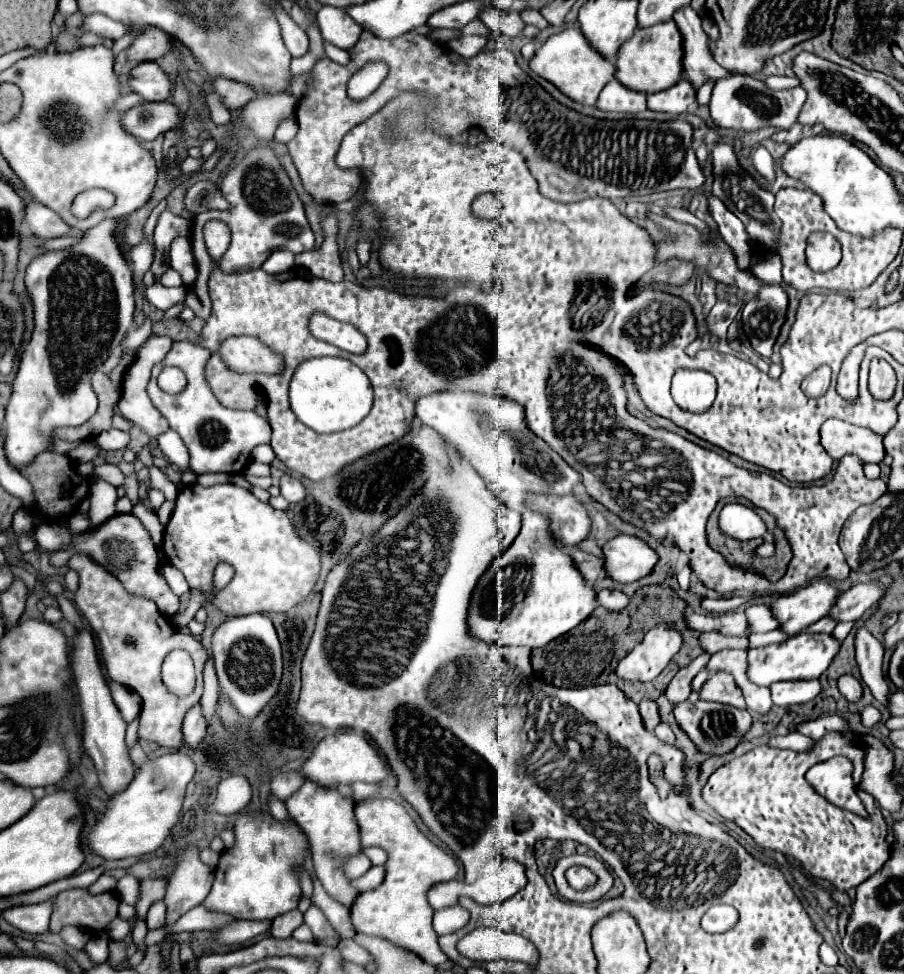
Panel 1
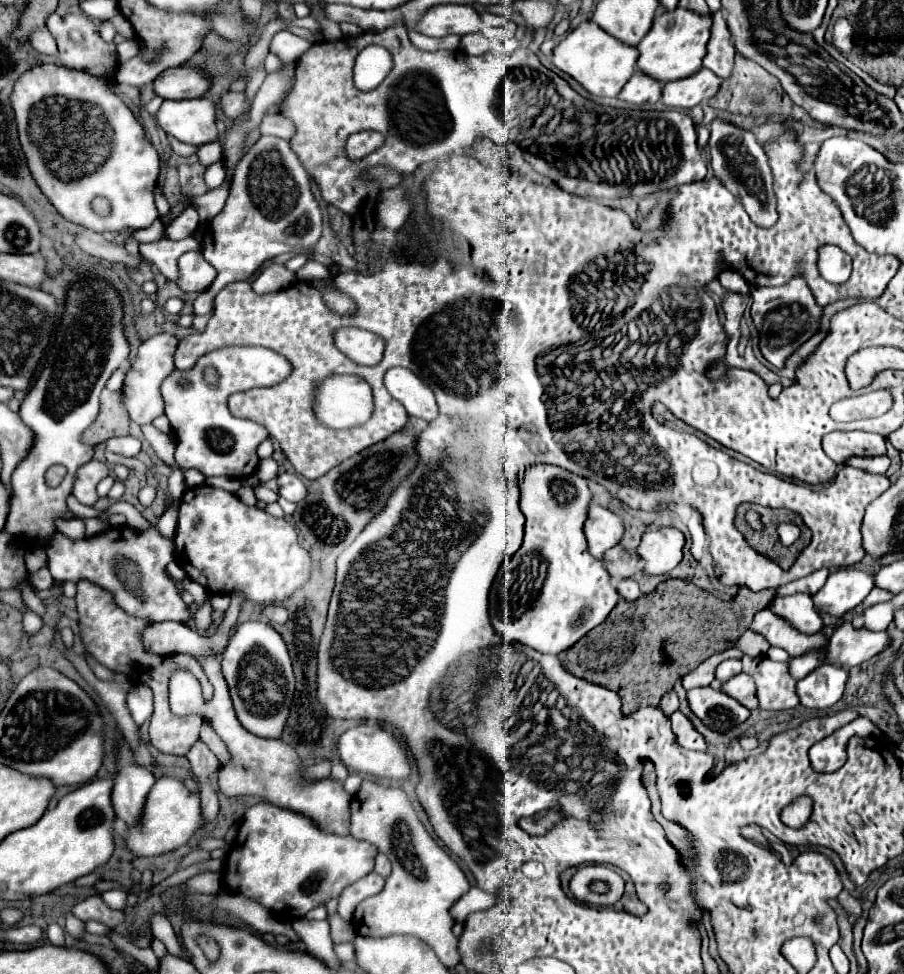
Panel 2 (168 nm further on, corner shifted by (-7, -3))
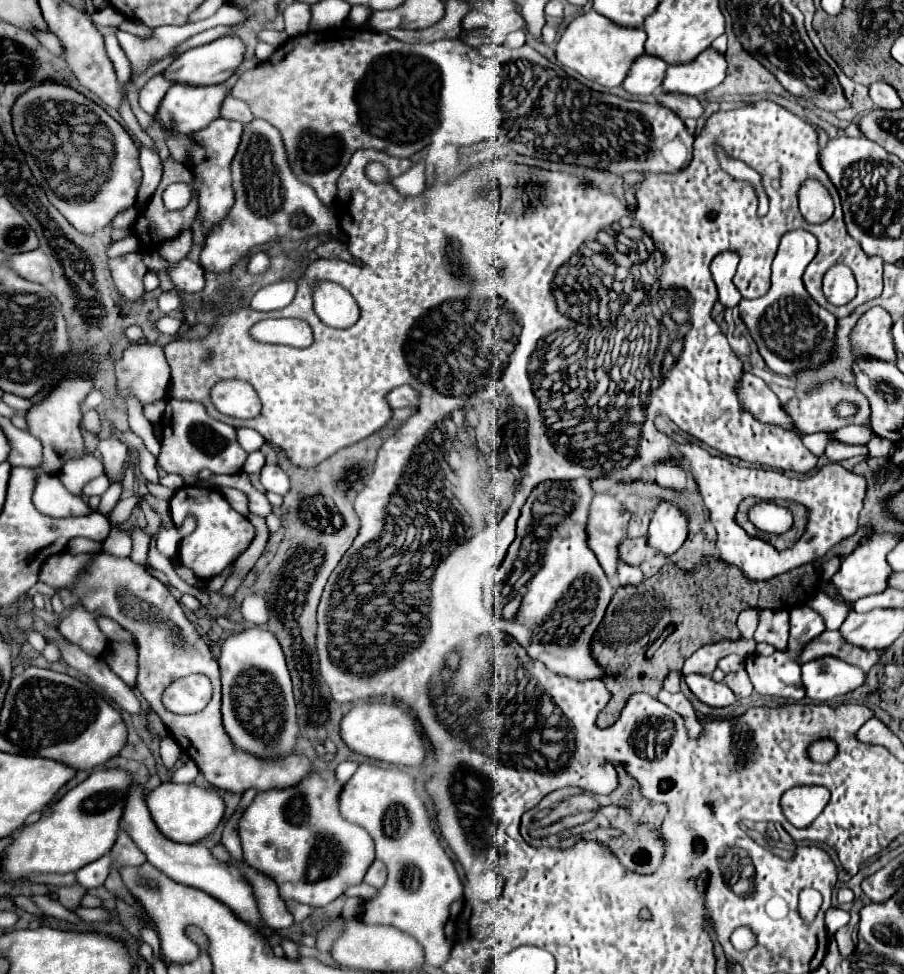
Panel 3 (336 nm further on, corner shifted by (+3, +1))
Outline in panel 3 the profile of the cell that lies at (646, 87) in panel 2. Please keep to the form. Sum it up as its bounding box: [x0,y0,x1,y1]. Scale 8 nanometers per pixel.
[623,56,667,96]

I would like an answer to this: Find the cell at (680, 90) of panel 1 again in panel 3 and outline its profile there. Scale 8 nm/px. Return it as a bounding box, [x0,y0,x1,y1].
[663,48,725,96]

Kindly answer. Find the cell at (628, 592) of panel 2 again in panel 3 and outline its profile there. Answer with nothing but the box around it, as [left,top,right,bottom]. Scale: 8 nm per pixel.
[617,562,643,586]

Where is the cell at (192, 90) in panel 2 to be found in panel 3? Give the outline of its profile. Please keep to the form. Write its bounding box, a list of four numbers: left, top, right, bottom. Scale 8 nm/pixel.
[165,36,245,86]

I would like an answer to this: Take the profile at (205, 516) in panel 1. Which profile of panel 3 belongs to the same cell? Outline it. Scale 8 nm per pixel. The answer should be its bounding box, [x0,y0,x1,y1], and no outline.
[171,486,255,580]

